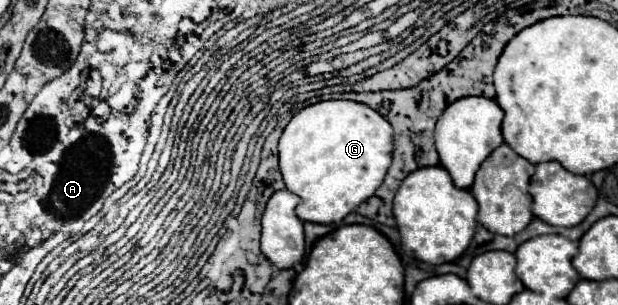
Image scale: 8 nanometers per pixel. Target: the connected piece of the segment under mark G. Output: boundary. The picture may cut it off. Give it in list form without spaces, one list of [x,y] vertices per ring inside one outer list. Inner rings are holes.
[[[320,101],[304,107],[290,119],[278,143],[280,173],[286,183],[286,189],[302,199],[302,203],[296,207],[298,217],[302,221],[320,225],[342,221],[360,203],[370,199],[382,185],[384,175],[392,163],[392,151],[392,127],[372,107],[354,101]]]

